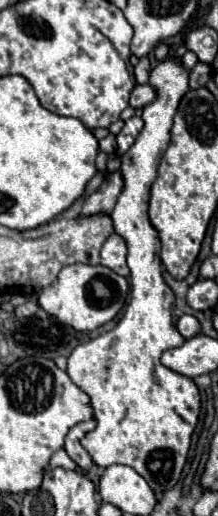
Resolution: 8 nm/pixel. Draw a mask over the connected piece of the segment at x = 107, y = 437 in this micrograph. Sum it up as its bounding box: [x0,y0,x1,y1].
[67,58,201,492]

